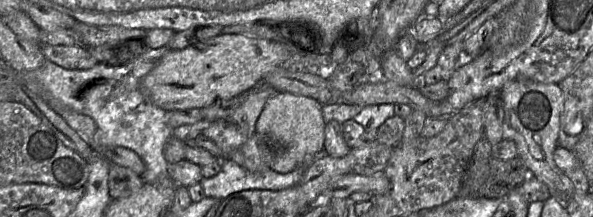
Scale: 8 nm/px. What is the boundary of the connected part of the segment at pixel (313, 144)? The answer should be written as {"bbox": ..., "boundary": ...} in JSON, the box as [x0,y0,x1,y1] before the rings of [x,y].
{"bbox":[255,92,325,172],"boundary":[[[277,92],[267,100],[256,122],[255,134],[279,144],[285,150],[285,153],[275,158],[272,170],[291,172],[306,156],[324,149],[325,121],[321,107],[322,104],[311,97],[288,92]]]}

